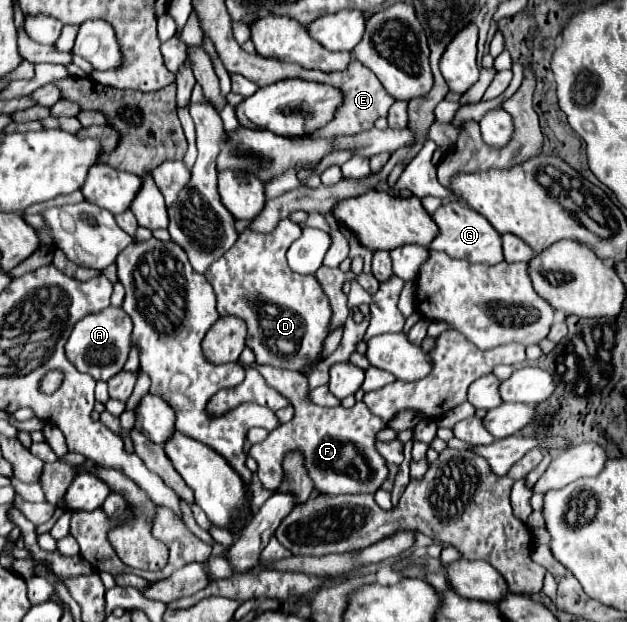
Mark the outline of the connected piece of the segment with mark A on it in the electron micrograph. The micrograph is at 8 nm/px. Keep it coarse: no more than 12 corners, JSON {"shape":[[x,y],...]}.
{"shape":[[107,307],[77,321],[67,359],[95,381],[117,375],[131,319]]}

